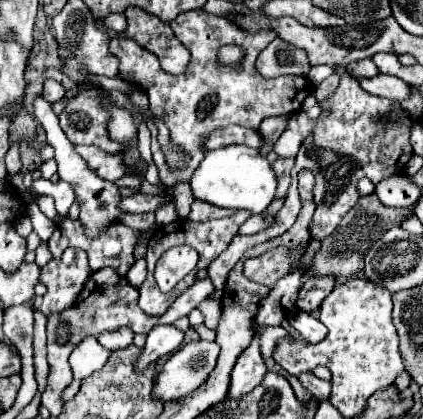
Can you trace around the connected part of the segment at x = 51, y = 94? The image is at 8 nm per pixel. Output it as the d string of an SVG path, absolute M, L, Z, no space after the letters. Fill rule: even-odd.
M47 78L45 82L43 82L43 98L47 100L47 102L57 102L59 98L63 98L63 94L65 94L65 88L57 82L57 80L53 80L53 78Z

